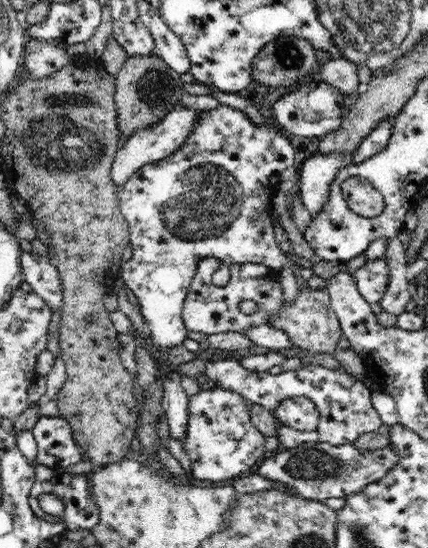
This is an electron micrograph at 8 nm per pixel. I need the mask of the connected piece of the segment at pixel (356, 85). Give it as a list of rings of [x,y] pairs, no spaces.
[[[344,58],[332,59],[319,68],[321,79],[345,94],[362,90],[357,71],[358,66]]]

